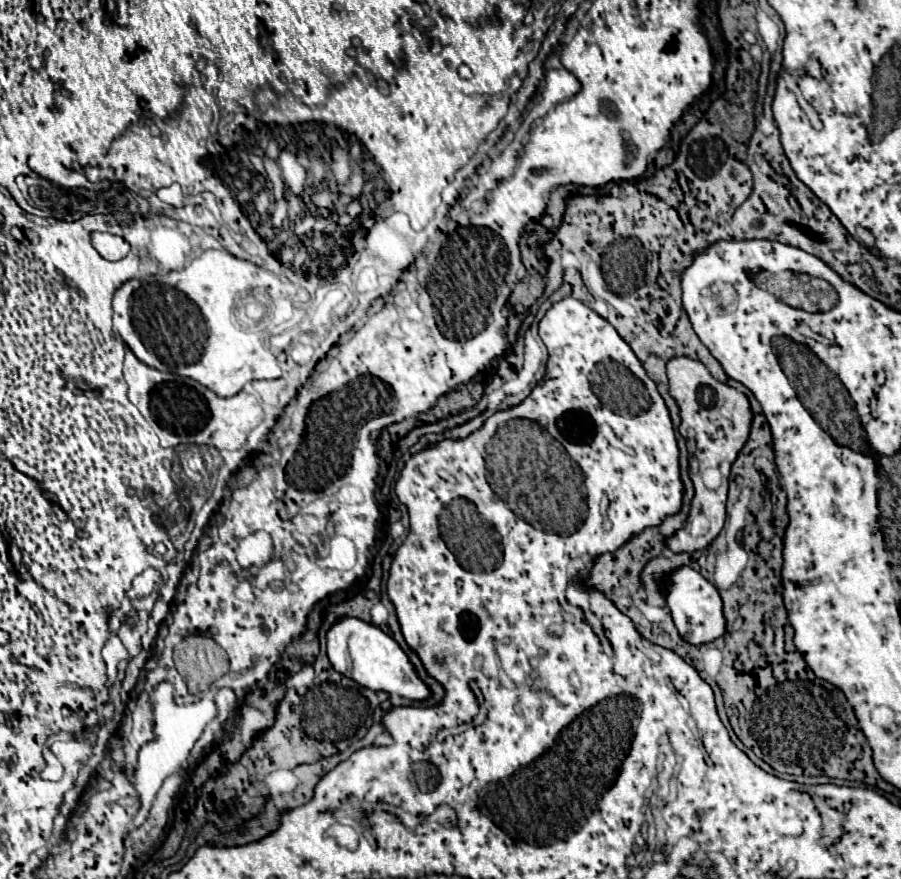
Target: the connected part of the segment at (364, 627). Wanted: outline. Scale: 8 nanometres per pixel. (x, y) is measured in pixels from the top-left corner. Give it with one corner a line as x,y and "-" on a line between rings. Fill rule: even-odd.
348,616
340,618
326,632
326,654
336,672
356,680
364,688
384,690
388,694
398,694
408,700
424,700
430,696
428,688
416,676
416,670
404,650
374,624

